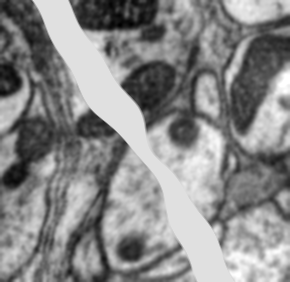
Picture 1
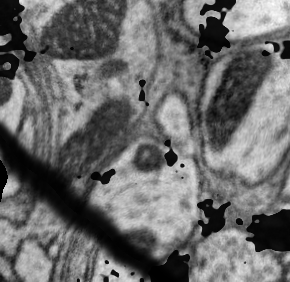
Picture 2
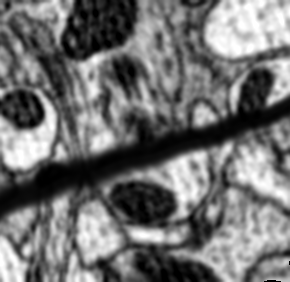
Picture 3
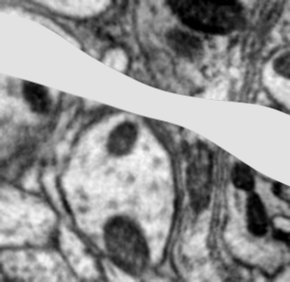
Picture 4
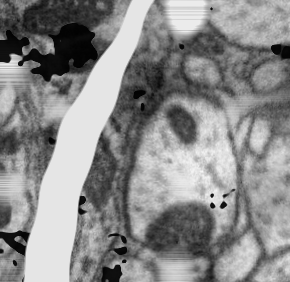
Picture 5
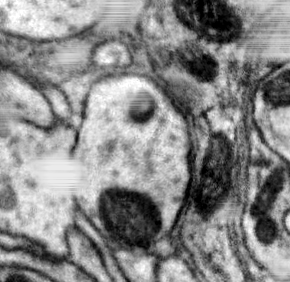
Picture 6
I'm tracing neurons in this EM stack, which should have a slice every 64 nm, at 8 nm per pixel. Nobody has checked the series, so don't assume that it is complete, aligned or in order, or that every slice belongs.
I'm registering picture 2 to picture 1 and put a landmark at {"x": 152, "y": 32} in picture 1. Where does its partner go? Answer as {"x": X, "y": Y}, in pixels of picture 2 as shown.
{"x": 118, "y": 66}

